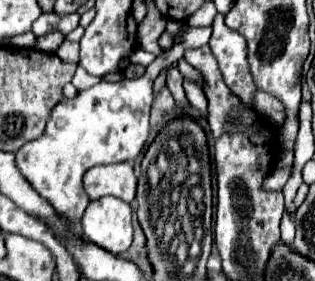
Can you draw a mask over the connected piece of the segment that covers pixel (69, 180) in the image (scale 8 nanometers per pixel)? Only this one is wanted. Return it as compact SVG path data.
M166 20L166 30L176 38L180 36L182 42L174 44L172 50L164 52L162 58L156 58L142 78L134 80L118 80L118 82L98 82L96 86L78 92L74 98L60 100L48 118L46 132L24 144L16 152L16 162L20 172L26 176L28 182L32 182L34 190L46 198L58 214L70 218L74 224L74 230L82 234L80 230L80 218L90 202L82 188L82 174L96 166L96 164L114 164L114 162L126 162L134 160L146 146L148 132L150 132L150 104L152 104L152 82L160 74L162 68L174 66L188 48L204 46L210 40L212 28L194 28L186 26L184 22Z

